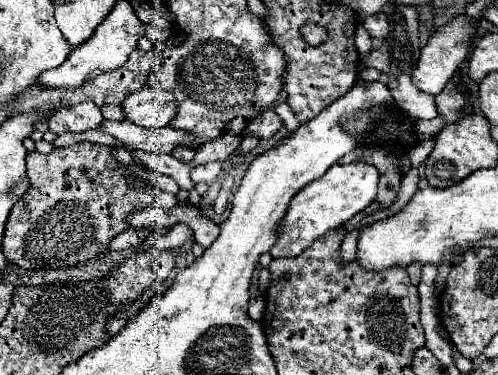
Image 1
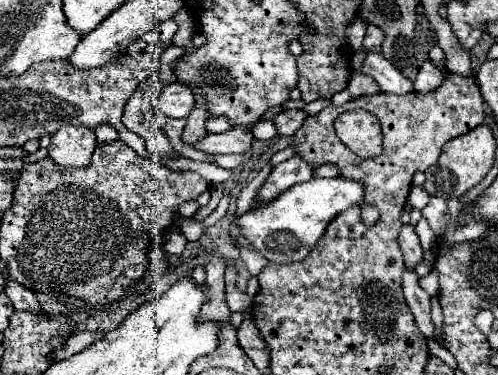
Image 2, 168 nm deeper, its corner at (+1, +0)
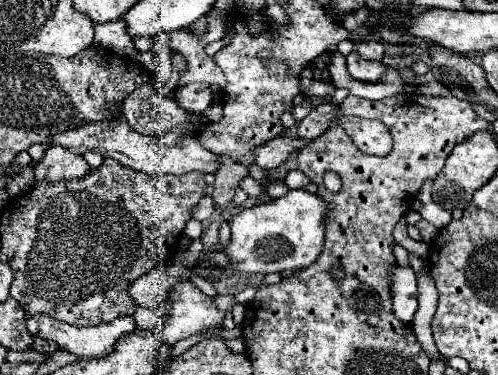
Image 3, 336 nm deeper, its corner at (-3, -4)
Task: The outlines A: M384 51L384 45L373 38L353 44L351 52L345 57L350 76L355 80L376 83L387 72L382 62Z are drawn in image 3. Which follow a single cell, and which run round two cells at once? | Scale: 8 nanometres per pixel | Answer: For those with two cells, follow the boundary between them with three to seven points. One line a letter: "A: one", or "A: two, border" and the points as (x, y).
A: two, border (352, 50), (355, 50), (366, 59), (381, 61)

